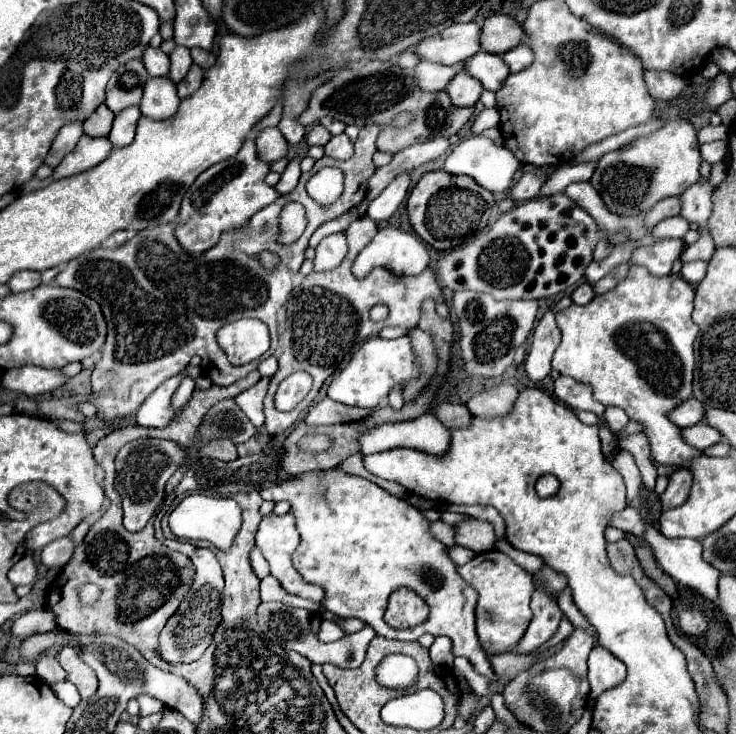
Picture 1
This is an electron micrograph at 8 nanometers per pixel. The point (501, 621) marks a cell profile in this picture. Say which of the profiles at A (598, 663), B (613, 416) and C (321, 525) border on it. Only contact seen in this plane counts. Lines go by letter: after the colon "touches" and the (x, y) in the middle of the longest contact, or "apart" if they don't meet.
A: apart
B: apart
C: touches (474, 609)

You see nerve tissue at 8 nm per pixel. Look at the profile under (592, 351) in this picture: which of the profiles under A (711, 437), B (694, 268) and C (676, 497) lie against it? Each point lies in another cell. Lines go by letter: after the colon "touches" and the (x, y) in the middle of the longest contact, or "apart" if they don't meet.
A: touches (687, 443)
B: touches (686, 280)
C: touches (681, 466)

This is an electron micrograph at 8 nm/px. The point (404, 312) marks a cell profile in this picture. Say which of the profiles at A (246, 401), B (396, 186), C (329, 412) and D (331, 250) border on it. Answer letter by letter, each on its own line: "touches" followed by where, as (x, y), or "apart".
A: touches (263, 403)
B: touches (371, 218)
C: touches (306, 411)
D: touches (341, 261)

